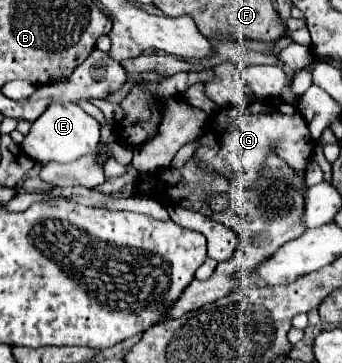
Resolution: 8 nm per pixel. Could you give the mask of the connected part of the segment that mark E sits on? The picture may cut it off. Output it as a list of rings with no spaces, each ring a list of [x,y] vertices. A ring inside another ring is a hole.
[[[52,102],[44,114],[34,120],[30,134],[22,142],[22,150],[34,162],[74,162],[80,156],[88,156],[96,152],[96,144],[101,140],[101,125],[89,114],[85,113],[78,104],[60,104]]]

